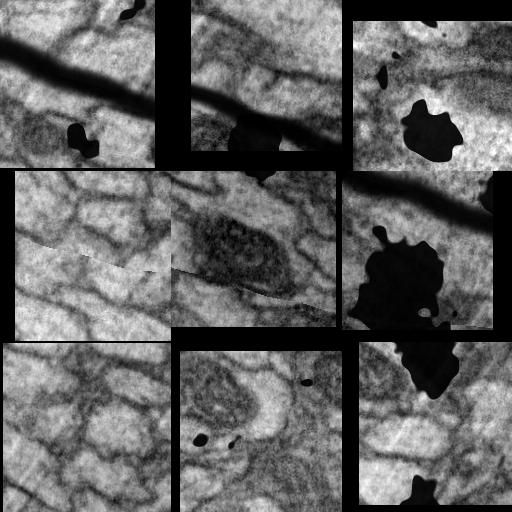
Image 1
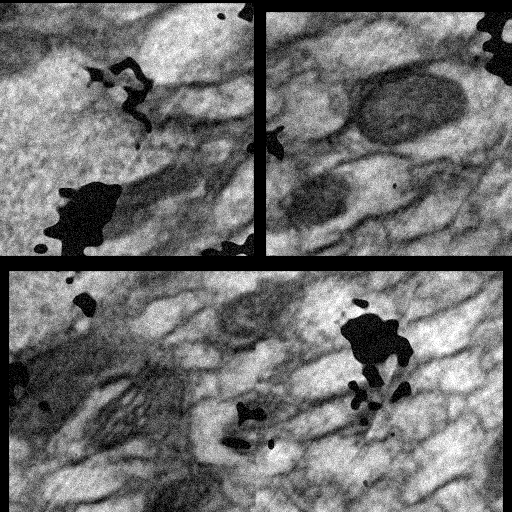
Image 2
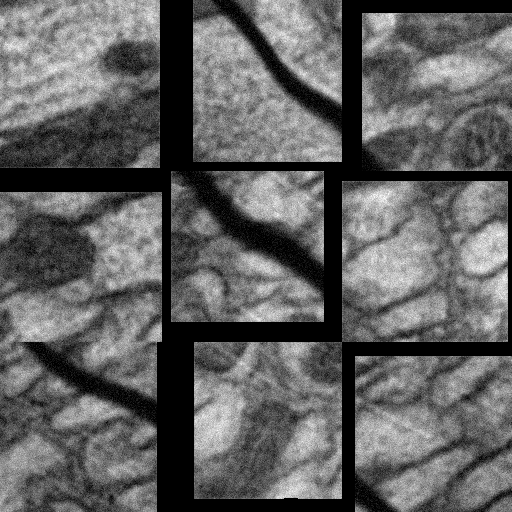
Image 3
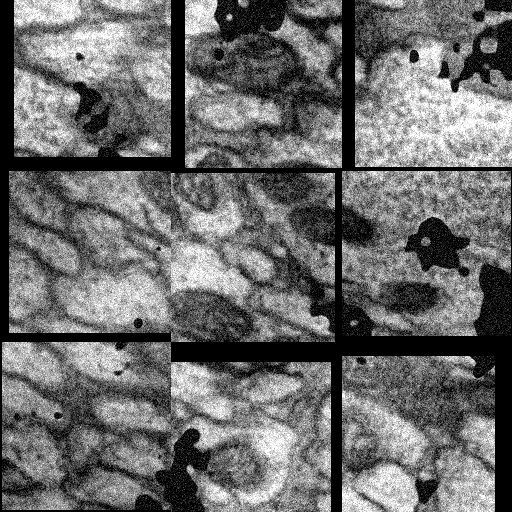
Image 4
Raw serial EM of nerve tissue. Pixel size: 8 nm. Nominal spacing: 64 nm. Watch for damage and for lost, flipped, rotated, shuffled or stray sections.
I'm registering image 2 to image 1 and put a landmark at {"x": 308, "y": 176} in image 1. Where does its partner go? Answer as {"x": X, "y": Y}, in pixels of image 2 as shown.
{"x": 179, "y": 224}

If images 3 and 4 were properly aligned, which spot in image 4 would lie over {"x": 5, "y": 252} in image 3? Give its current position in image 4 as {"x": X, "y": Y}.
{"x": 158, "y": 115}

